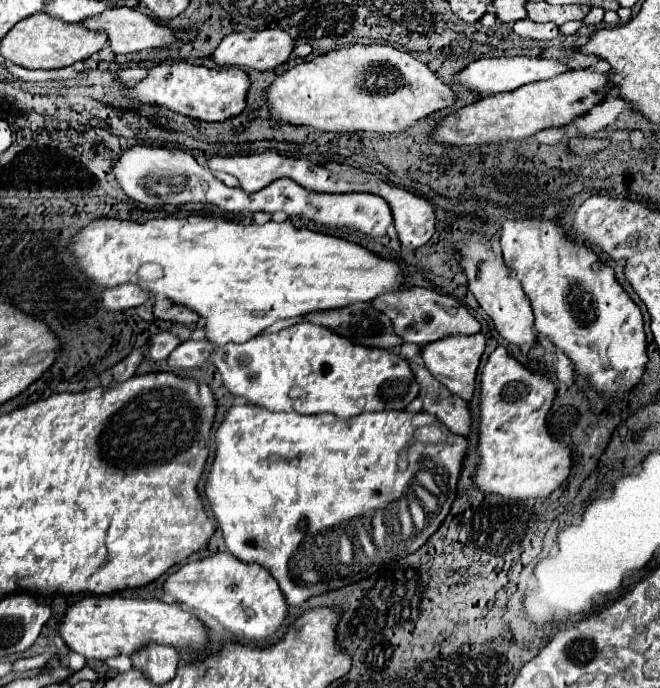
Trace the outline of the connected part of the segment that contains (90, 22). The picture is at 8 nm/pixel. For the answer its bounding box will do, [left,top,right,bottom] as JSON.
[81,7,193,55]

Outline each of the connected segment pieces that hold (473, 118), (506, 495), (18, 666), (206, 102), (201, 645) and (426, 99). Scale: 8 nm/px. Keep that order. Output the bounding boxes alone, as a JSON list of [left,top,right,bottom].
[[431,69,609,145],[473,347,571,499],[13,655,47,671],[123,63,249,121],[61,597,209,661],[265,45,455,133]]

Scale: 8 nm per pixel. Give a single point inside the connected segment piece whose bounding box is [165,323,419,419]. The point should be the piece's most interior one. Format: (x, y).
(338, 377)

